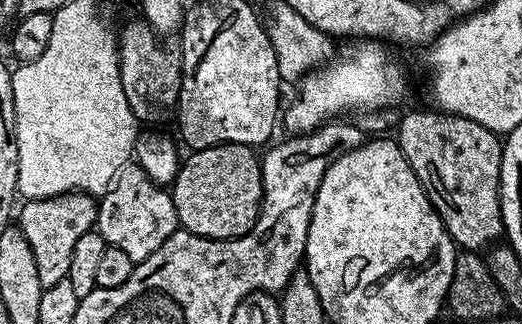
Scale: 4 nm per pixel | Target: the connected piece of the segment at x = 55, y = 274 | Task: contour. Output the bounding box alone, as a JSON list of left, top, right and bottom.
[16,193,98,289]

